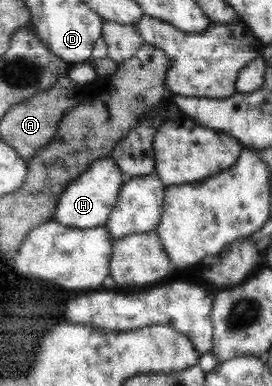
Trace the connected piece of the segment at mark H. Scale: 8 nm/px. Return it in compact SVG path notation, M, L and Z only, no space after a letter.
M112 157L95 160L62 191L56 203L53 220L64 227L105 227L112 207L118 202L118 193L125 180L125 175Z

